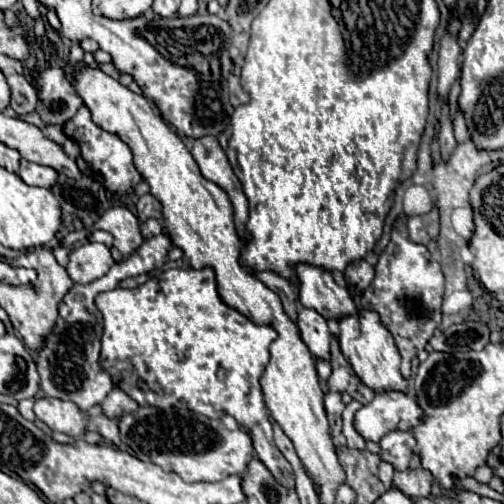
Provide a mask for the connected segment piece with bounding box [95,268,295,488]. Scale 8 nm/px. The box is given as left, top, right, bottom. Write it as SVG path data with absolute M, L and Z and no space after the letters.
M211 268L165 270L137 288L101 292L95 302L103 316L99 366L111 374L117 388L125 390L125 394L129 394L140 406L187 408L209 418L213 418L213 412L237 418L251 432L255 452L273 478L277 478L277 482L285 488L295 488L293 468L273 442L273 430L259 386L259 378L269 362L269 344L277 338L277 332L271 326L253 324L237 310L225 306L217 294L215 274Z

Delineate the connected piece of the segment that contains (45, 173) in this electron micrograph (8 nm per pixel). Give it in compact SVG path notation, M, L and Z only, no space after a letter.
M21 160L21 170L19 176L29 184L29 186L39 186L39 188L51 188L53 182L57 182L57 170L51 166L41 166L33 164L27 160Z

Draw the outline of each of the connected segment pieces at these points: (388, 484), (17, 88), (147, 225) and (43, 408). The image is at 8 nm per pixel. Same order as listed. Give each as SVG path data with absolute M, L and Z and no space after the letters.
M381 462L381 466L379 466L379 478L381 478L381 482L385 484L385 488L387 490L391 490L393 488L393 466L391 464L387 464L387 462Z
M11 74L7 76L7 82L11 86L11 108L23 116L23 114L31 114L35 112L35 104L37 104L37 92L33 88L33 84L21 76L21 74Z
M149 218L149 220L145 220L145 222L141 224L141 234L143 234L145 240L151 238L151 236L157 236L157 234L161 234L161 232L163 232L163 226L161 226L161 222L155 220L155 218Z
M37 398L35 400L35 416L45 422L51 430L65 432L71 436L83 436L87 422L83 412L67 400L59 398Z

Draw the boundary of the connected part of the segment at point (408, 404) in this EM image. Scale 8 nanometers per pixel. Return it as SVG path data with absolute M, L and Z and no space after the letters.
M377 392L375 398L355 414L355 430L371 442L379 442L391 430L413 430L421 422L415 398L401 392Z

